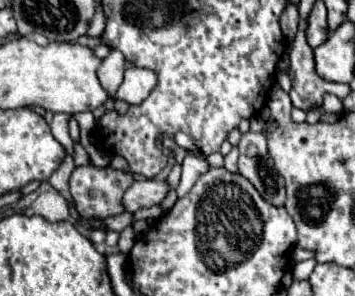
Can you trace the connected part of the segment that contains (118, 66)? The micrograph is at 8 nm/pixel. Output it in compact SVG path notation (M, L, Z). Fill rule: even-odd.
M112 50L110 56L104 58L102 66L98 68L98 78L100 78L102 86L104 86L110 94L116 92L116 88L120 86L120 82L122 82L122 78L124 78L124 64L126 64L126 60L124 60L122 52L120 52L120 50Z

